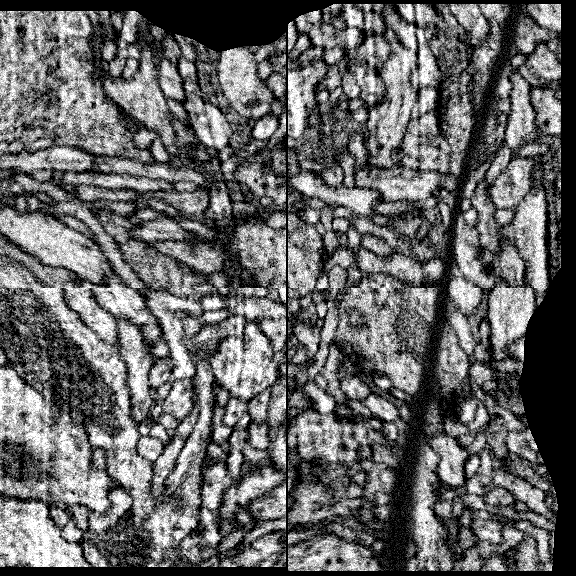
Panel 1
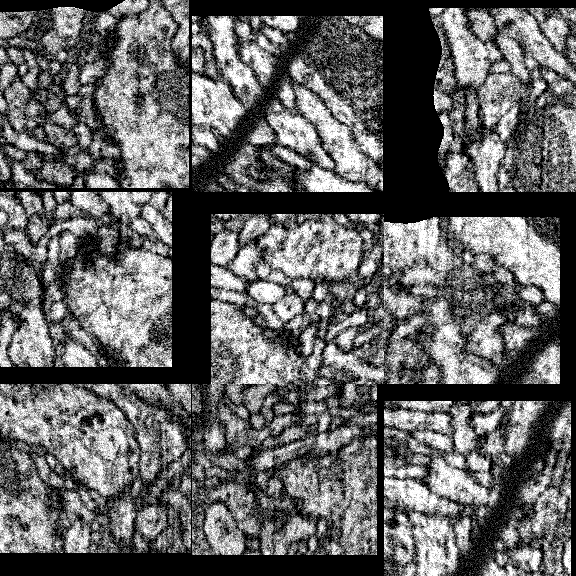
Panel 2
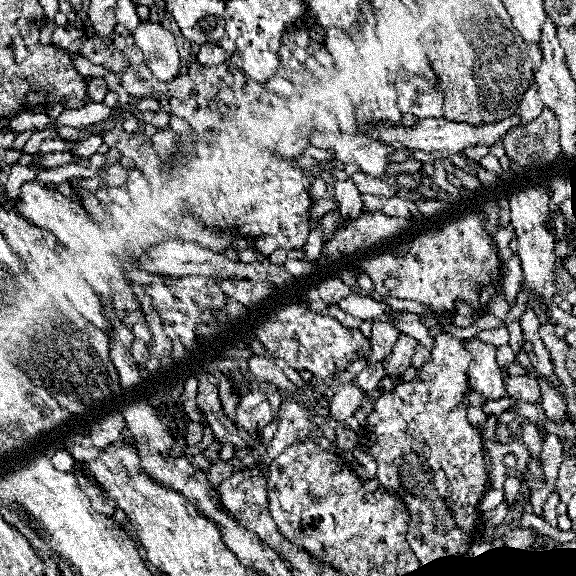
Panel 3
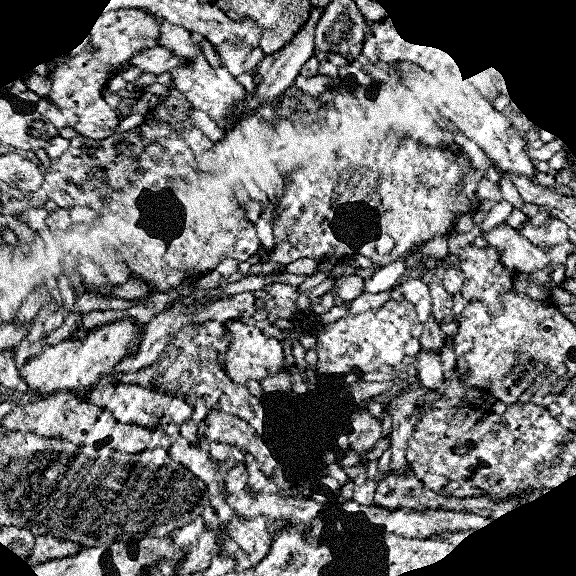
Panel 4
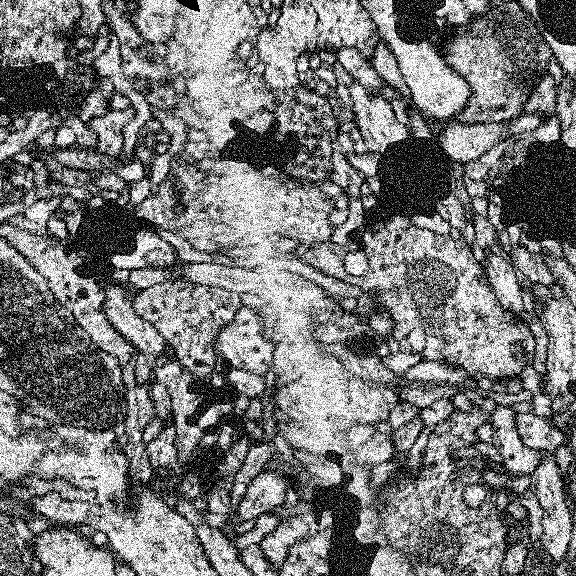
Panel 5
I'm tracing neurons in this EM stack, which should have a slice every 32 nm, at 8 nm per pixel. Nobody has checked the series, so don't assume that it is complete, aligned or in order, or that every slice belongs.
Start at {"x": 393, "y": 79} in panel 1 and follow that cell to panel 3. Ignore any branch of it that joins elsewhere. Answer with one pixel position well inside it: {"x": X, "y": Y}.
{"x": 369, "y": 89}

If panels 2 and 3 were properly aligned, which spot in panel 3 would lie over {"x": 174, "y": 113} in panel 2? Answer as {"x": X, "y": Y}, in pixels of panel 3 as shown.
{"x": 414, "y": 453}

